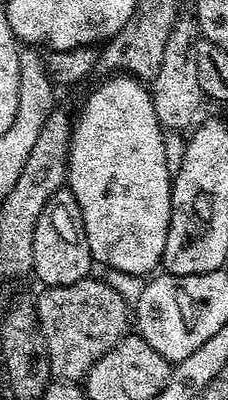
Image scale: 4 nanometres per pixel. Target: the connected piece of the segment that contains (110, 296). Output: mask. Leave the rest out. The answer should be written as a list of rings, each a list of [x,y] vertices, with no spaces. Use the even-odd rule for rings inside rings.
[[[86,278],[71,286],[45,286],[35,296],[39,326],[47,342],[49,370],[56,379],[84,381],[86,374],[131,328],[130,301],[111,290],[104,279]]]

